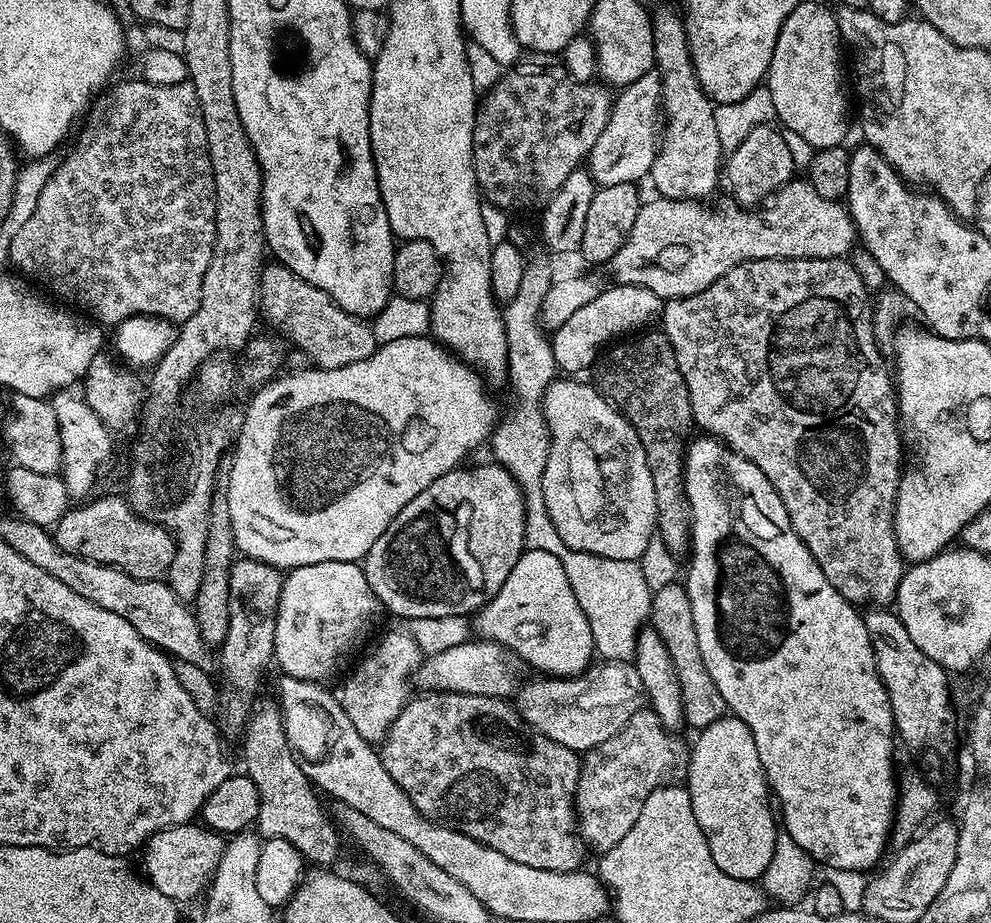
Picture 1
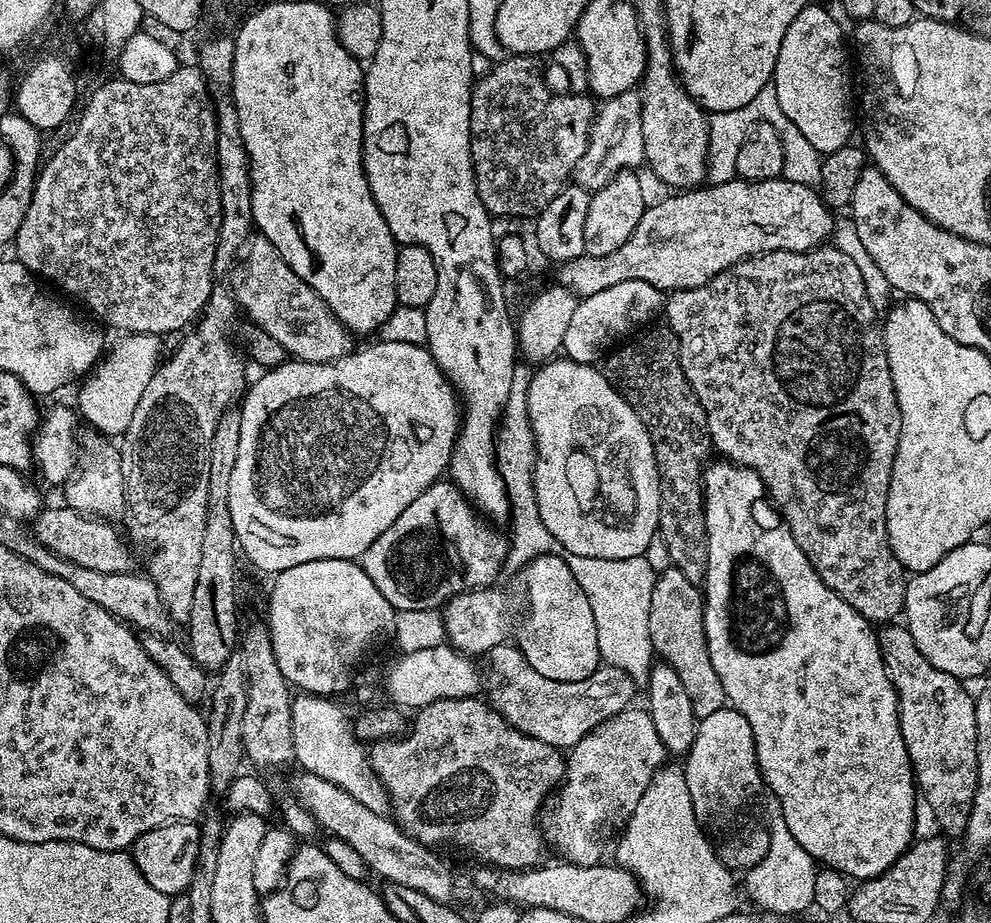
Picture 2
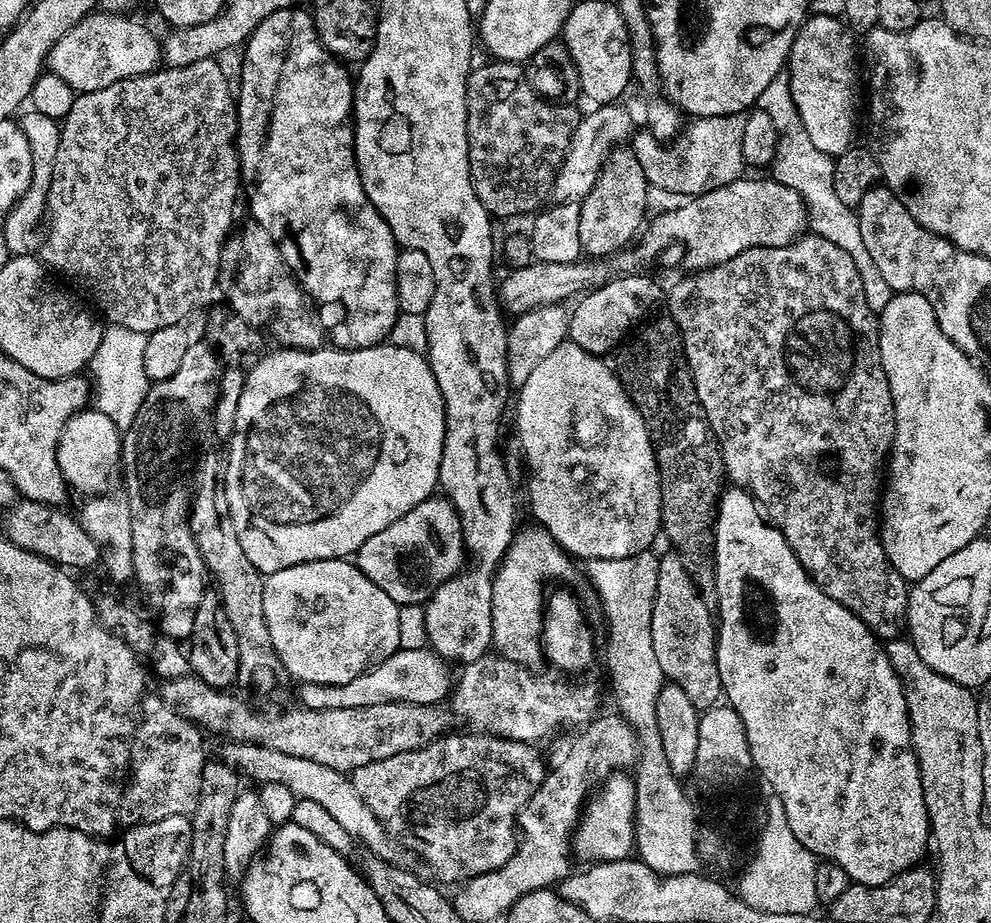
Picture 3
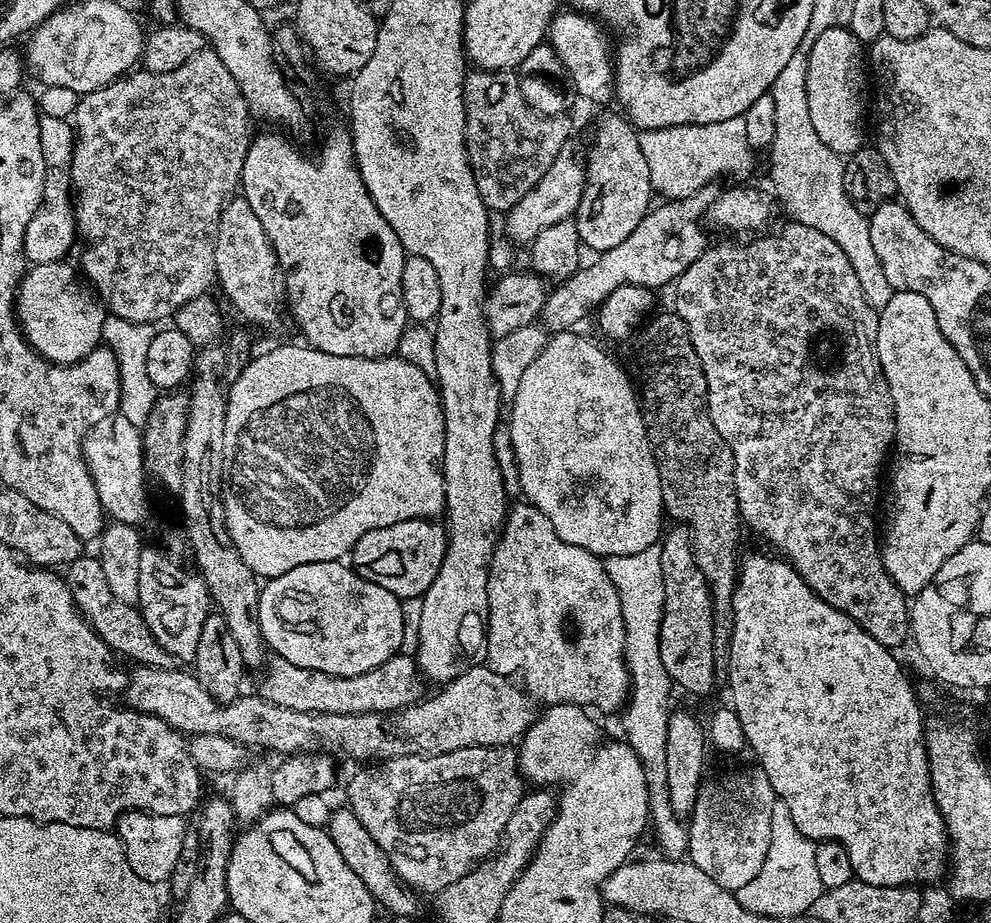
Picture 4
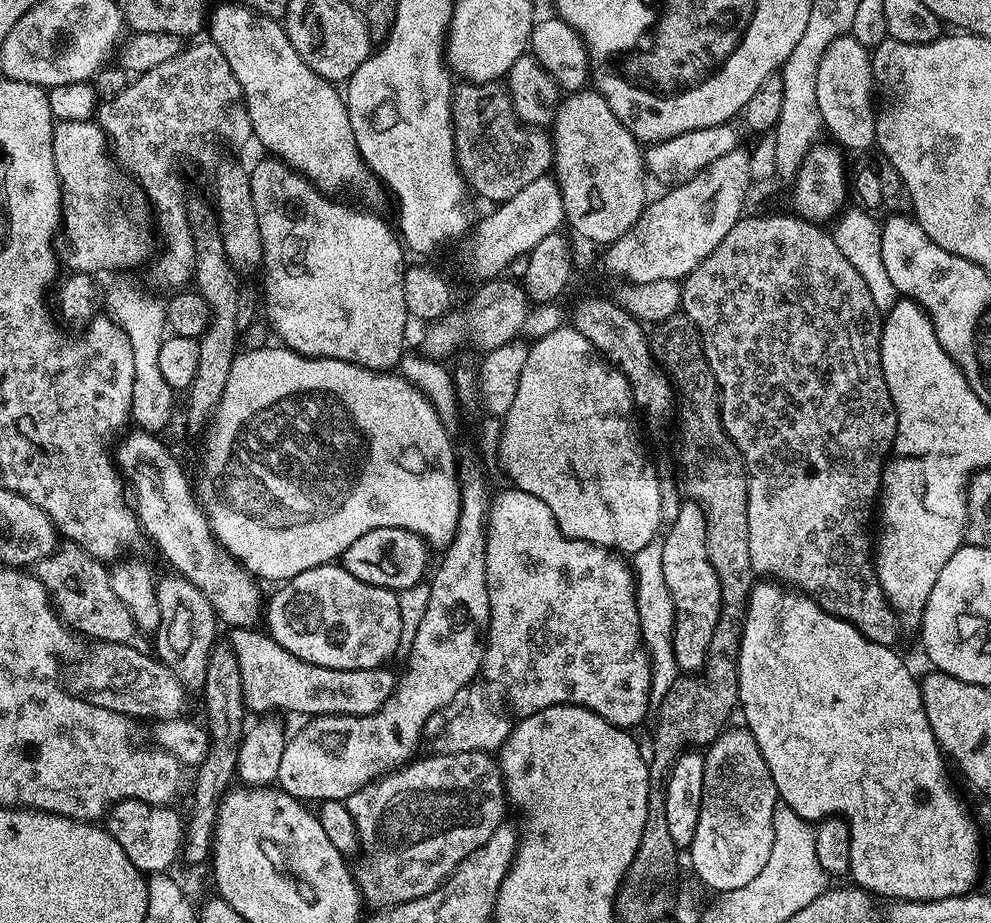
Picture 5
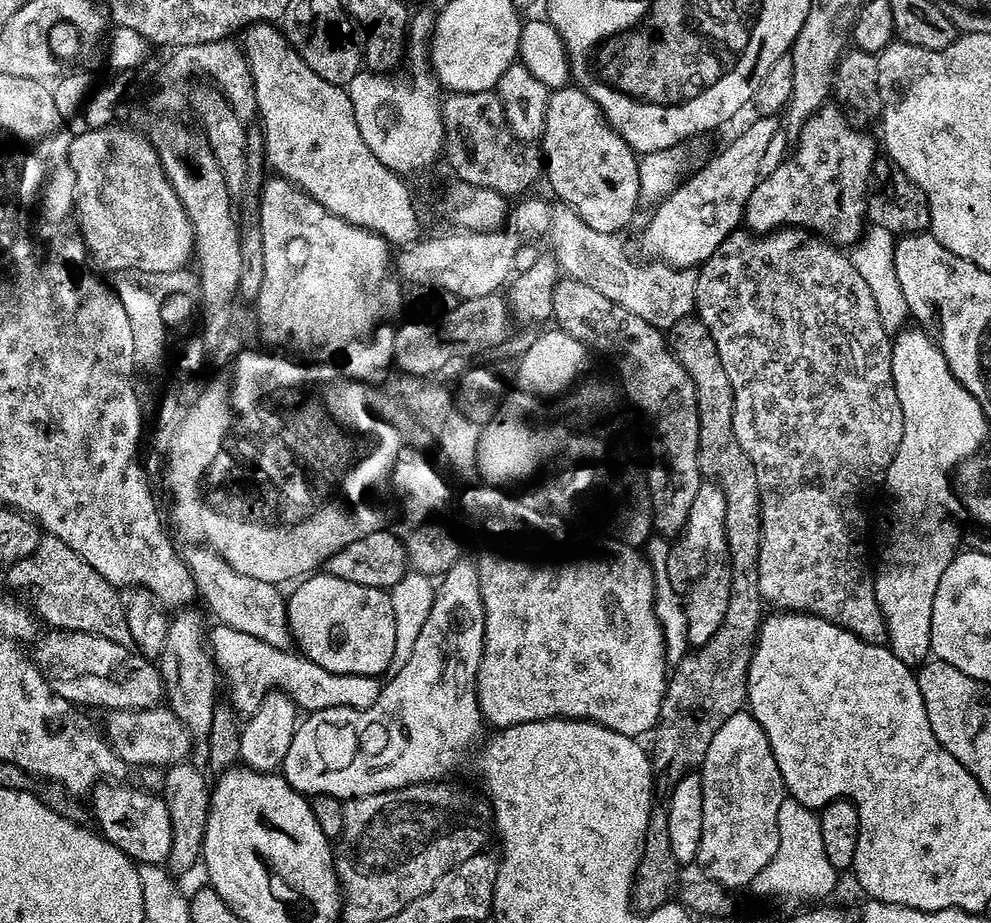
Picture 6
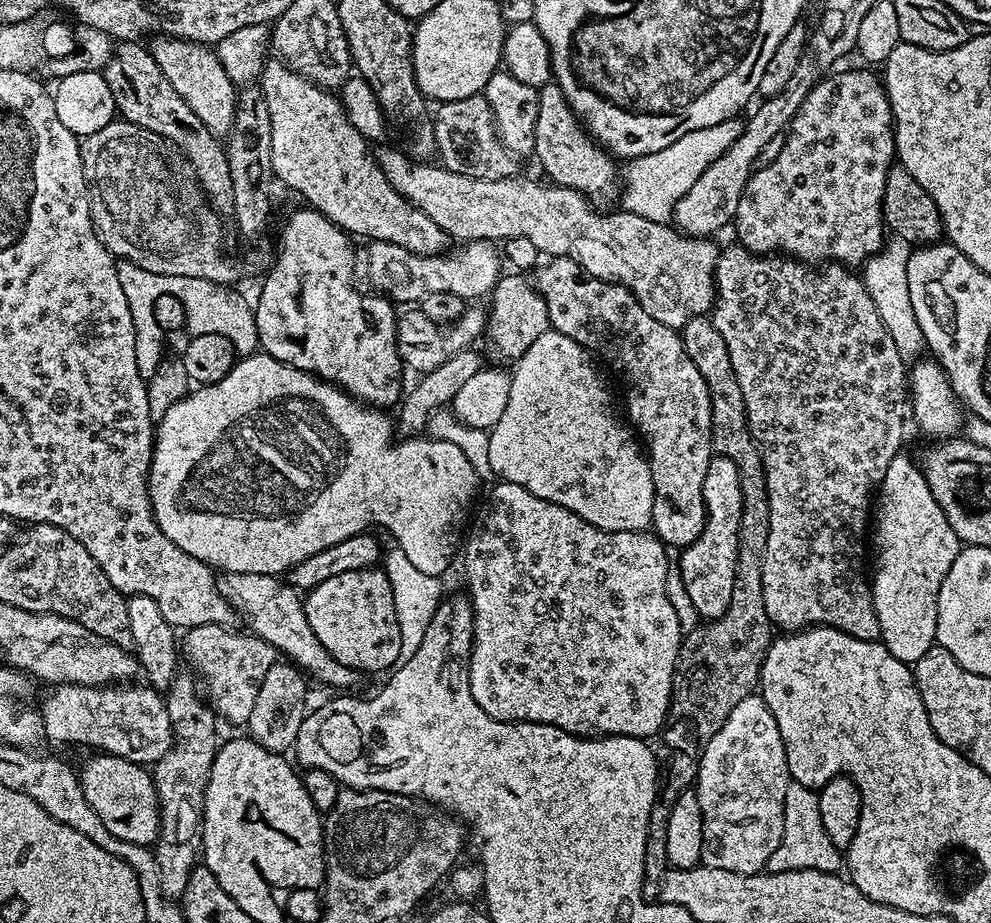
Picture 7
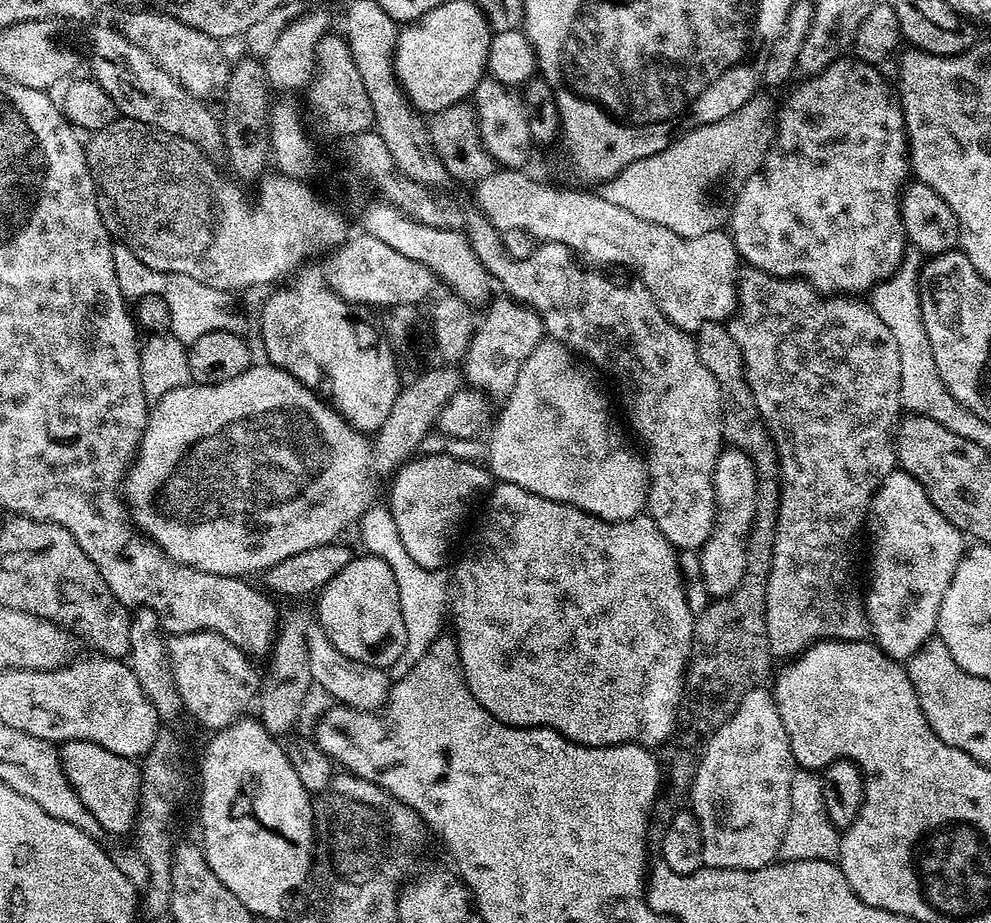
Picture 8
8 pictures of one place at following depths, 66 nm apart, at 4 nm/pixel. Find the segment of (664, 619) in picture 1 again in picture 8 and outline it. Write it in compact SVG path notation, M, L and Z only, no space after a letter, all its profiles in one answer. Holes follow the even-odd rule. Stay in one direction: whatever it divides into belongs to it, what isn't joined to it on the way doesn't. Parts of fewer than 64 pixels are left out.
M731 446L721 451L714 466L714 498L716 499L716 521L710 538L699 549L700 576L709 597L728 596L742 582L746 570L748 532L756 521L756 464L741 448Z

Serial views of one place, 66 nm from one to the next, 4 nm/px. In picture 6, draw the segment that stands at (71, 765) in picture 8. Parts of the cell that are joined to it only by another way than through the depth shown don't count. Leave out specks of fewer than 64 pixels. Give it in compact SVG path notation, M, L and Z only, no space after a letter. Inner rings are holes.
M100 782L91 789L90 799L100 823L99 835L137 863L163 865L171 852L172 823L168 801L144 786L131 788L126 783Z

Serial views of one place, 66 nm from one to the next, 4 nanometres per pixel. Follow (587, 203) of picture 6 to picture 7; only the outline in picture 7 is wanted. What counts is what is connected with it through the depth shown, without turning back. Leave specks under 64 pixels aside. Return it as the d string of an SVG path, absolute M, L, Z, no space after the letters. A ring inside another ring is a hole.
M555 82L543 84L538 89L538 122L534 130L534 146L535 159L540 159L540 164L548 175L545 177L551 183L581 192L593 202L617 199L617 161L589 136L587 127L568 104L568 99Z

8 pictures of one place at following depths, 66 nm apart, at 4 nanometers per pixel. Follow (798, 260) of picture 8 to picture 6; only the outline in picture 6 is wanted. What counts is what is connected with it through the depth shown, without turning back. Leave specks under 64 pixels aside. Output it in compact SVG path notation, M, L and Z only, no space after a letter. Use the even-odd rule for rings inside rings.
M828 102L799 126L800 137L792 156L769 176L760 176L745 204L743 223L747 231L763 234L787 226L802 228L837 246L852 246L860 240L866 231L868 179L878 144L859 132L844 115L843 107Z

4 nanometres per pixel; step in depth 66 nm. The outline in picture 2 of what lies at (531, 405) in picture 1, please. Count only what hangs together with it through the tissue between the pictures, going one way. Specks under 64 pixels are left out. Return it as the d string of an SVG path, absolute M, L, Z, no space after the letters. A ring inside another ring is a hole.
M524 362L517 363L514 370L513 381L510 382L510 395L497 425L495 458L496 468L502 475L503 484L507 488L510 525L512 532L509 535L508 554L497 576L497 583L505 586L513 574L516 575L528 564L532 550L546 550L553 547L553 535L542 524L542 516L538 511L537 494L534 493L533 467L536 465L536 443L529 420L529 386L532 381L533 369ZM542 547L542 548L540 548ZM530 548L536 548L530 550ZM645 555L634 558L569 559L571 573L590 601L594 622L598 629L599 659L609 668L617 668L637 682L647 681L654 663L650 642L650 594L658 572L651 568Z

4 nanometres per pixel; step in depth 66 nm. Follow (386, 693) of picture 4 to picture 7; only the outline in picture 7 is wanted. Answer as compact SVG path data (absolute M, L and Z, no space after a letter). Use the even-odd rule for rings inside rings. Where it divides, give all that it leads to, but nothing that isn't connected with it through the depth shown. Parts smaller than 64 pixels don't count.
M222 624L187 629L182 636L182 656L188 659L187 667L202 681L203 695L217 717L244 726L253 713L262 680L277 662L278 653L274 645L266 643L261 636L243 636L232 630Z

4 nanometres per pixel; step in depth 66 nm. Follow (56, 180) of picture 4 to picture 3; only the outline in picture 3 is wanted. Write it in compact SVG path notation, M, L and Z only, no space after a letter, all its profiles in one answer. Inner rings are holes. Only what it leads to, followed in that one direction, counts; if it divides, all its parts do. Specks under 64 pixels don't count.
M28 110L28 113L26 112L19 117L18 123L20 129L26 134L26 138L30 142L32 181L26 191L20 195L16 205L8 212L6 222L2 226L2 235L6 238L6 244L12 256L27 256L33 251L34 240L32 244L32 231L35 230L36 223L39 220L41 223L42 217L46 212L48 191L52 181L52 167L54 166L54 158L56 157L58 142L60 141L60 124L53 117L35 110Z

